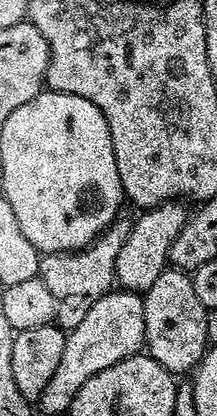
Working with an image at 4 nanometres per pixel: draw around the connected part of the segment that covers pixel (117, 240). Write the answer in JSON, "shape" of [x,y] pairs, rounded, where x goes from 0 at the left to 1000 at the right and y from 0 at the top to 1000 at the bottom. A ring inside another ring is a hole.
{"shape":[[[539,524],[516,531],[493,558],[442,570],[396,596],[341,606],[226,606],[189,613],[180,673],[230,697],[258,728],[253,776],[272,786],[323,793],[378,774],[378,764],[415,748],[415,736],[452,726],[493,702],[521,700],[535,671],[535,630],[544,601],[562,601],[562,582],[608,550],[608,529]]]}

